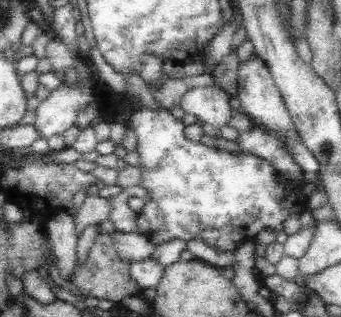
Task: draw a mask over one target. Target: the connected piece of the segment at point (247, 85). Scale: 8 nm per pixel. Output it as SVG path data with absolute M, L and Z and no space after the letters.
M253 56L253 59L249 59L247 63L241 63L239 66L239 81L237 81L237 85L239 101L241 101L246 115L251 119L253 125L263 128L267 133L271 134L271 136L275 136L277 140L281 141L283 147L285 147L285 151L291 154L295 163L298 163L299 166L302 167L304 179L317 185L320 163L310 152L310 149L307 149L307 146L301 139L300 133L294 126L292 117L289 111L287 111L282 93L275 85L266 64L261 59L258 59L257 56Z

